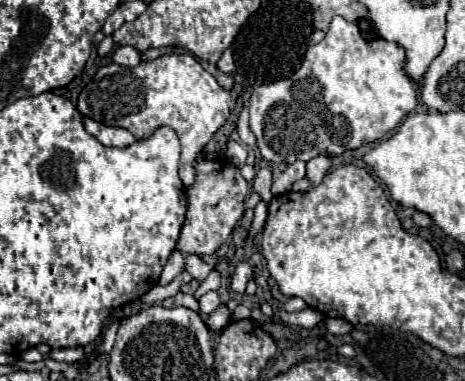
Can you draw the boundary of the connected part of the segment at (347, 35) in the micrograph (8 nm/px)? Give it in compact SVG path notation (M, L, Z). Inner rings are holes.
M334 17L326 37L318 45L308 47L302 67L290 79L274 81L254 89L250 99L250 129L256 135L262 159L274 165L290 165L294 161L310 161L318 155L342 155L344 151L380 141L398 127L404 115L408 115L418 105L416 85L406 77L402 65L402 47L384 39L368 41L356 23Z

